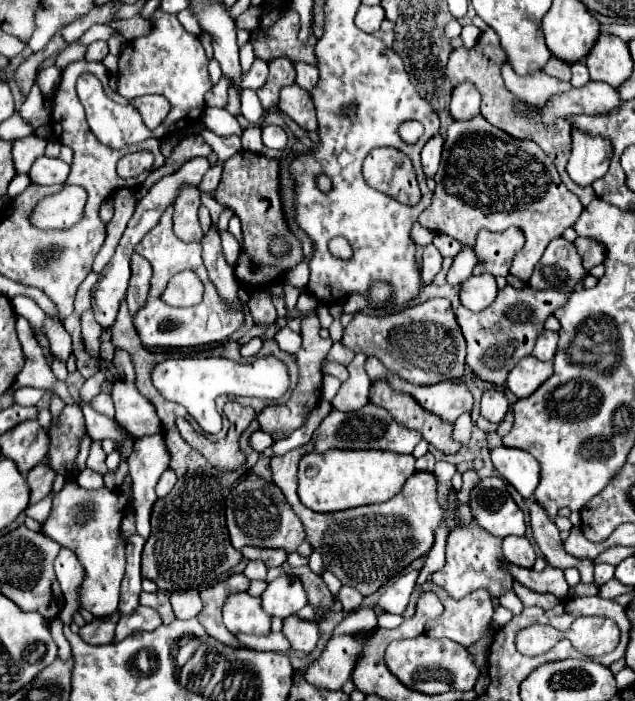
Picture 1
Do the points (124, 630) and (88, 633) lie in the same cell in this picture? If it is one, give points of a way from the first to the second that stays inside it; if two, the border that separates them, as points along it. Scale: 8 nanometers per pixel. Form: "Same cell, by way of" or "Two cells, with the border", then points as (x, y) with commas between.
Two cells, with the border (114, 642), (115, 629), (117, 621), (119, 620), (119, 613)

